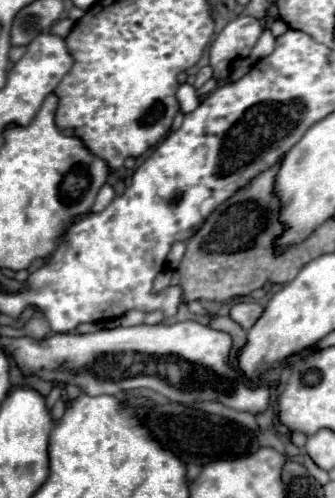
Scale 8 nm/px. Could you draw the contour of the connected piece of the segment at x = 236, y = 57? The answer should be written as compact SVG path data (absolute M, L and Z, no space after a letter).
M238 16L238 18L230 20L224 26L224 30L216 36L216 40L212 42L212 46L210 46L210 66L214 68L214 78L226 80L232 74L232 70L246 56L250 56L250 50L256 44L256 40L260 38L260 34L262 34L262 26L260 26L260 22L254 16Z

